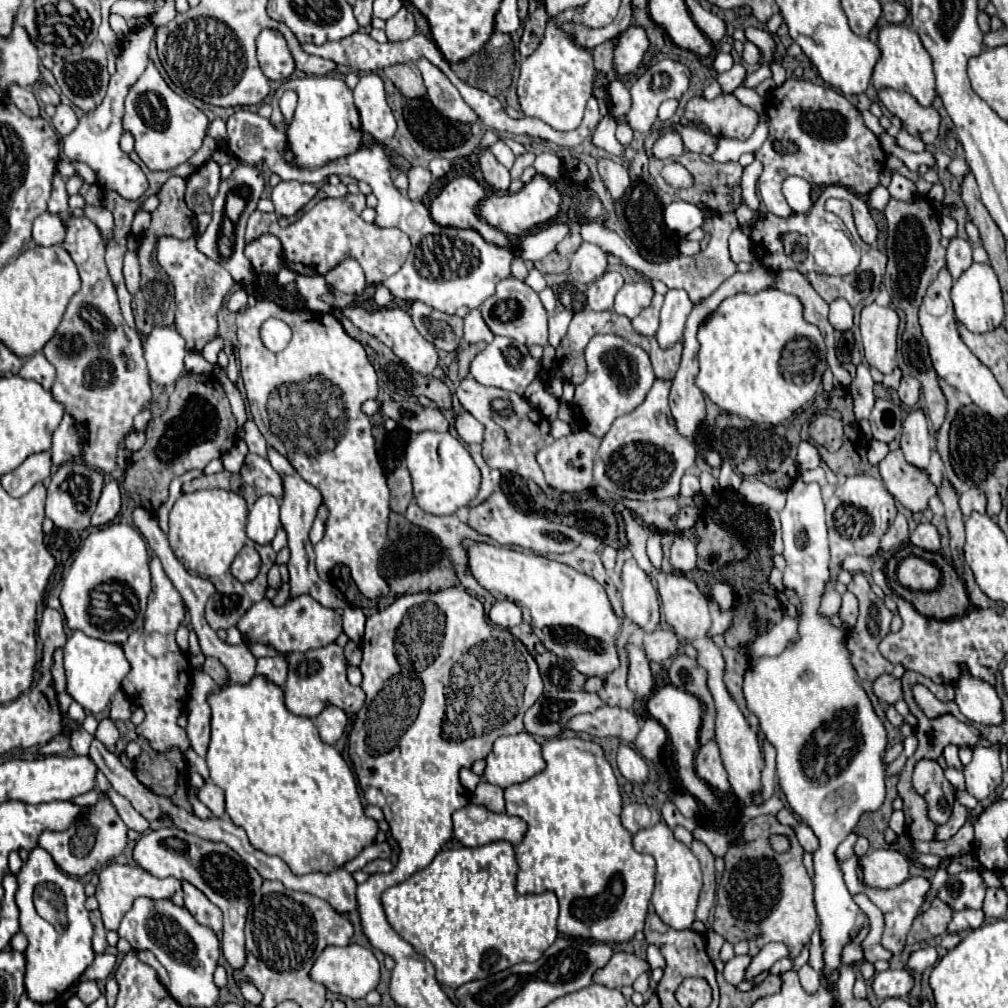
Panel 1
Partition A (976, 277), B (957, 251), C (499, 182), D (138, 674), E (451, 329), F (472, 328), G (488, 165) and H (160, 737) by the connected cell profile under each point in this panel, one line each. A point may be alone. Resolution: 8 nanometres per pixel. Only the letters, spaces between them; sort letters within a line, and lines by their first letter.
A
B
C G
D H
E
F

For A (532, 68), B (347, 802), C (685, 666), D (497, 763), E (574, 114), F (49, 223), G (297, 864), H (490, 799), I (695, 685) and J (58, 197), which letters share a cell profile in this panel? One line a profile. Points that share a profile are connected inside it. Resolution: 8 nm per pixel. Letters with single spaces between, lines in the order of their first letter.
A E
B G
C I
D
F
H
J

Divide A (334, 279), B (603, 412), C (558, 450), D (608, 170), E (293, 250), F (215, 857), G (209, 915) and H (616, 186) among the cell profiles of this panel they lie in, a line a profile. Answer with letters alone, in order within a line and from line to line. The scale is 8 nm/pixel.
A
B
C
D H
E
F
G

